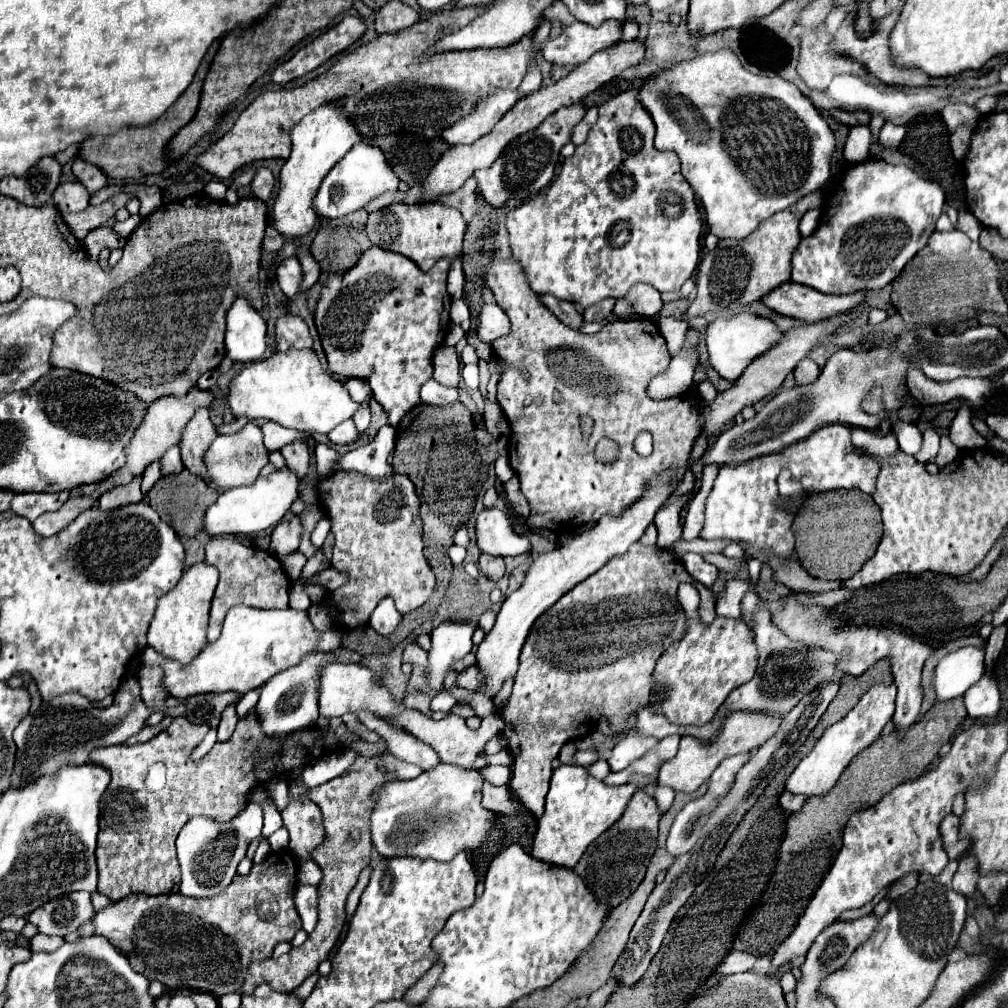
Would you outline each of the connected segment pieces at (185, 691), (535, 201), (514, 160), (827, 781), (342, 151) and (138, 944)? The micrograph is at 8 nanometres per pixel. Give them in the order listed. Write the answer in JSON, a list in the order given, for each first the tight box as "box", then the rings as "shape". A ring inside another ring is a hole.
[{"box":[142,605,340,697],"shape":[[[236,605],[226,613],[220,637],[208,643],[200,655],[188,665],[180,665],[174,659],[164,659],[152,647],[142,653],[146,667],[162,669],[162,685],[172,697],[190,697],[196,693],[248,693],[264,685],[272,675],[298,665],[312,651],[332,651],[340,647],[340,635],[334,631],[316,631],[306,611],[294,609],[252,609]]]},{"box":[508,89,702,307],"shape":[[[628,89],[616,97],[612,97],[610,101],[602,103],[598,107],[598,121],[596,125],[590,129],[588,139],[576,147],[576,153],[568,159],[564,159],[562,169],[558,173],[558,177],[544,189],[542,195],[532,197],[530,201],[526,201],[522,207],[514,209],[508,213],[508,233],[510,233],[510,249],[512,249],[512,257],[520,259],[520,265],[524,267],[530,287],[540,293],[540,295],[554,295],[558,299],[570,301],[570,303],[580,303],[582,307],[590,307],[606,297],[614,297],[620,299],[628,293],[628,289],[634,283],[648,283],[652,287],[656,287],[658,291],[678,291],[684,281],[688,277],[692,277],[694,269],[698,267],[700,261],[700,233],[702,233],[702,219],[698,213],[698,205],[696,199],[692,197],[692,187],[688,185],[688,181],[684,179],[682,171],[680,171],[680,161],[674,153],[662,153],[654,147],[654,123],[648,117],[648,111],[638,103],[638,91],[636,89]]]},{"box":[474,103,584,207],"shape":[[[576,103],[570,107],[562,107],[554,111],[546,121],[532,131],[516,137],[502,153],[500,157],[482,171],[476,171],[474,179],[478,183],[478,193],[492,205],[492,207],[502,207],[510,199],[526,201],[528,197],[540,193],[554,177],[556,163],[560,159],[560,149],[570,141],[574,125],[584,117],[584,105]]]},{"box":[786,685,896,797],"shape":[[[874,685],[860,701],[858,705],[838,723],[830,725],[822,739],[814,745],[814,749],[802,759],[802,763],[794,769],[794,773],[786,781],[786,789],[804,797],[812,795],[824,795],[834,787],[844,767],[850,763],[852,757],[856,757],[862,749],[872,745],[872,741],[880,735],[884,725],[894,715],[894,699],[896,699],[896,687],[894,685]]]},{"box":[270,103,364,237],"shape":[[[324,103],[316,107],[316,111],[308,113],[296,127],[292,127],[290,139],[292,139],[292,153],[280,171],[280,193],[274,203],[270,219],[284,237],[302,237],[318,221],[318,215],[312,209],[312,199],[322,179],[364,137],[356,129],[354,121],[350,121],[342,105]]]},{"box":[92,851,302,997],"shape":[[[290,851],[274,853],[274,861],[264,861],[254,865],[248,875],[236,875],[236,879],[212,899],[192,899],[180,893],[164,895],[144,895],[132,893],[116,903],[110,903],[92,917],[94,935],[106,937],[120,953],[132,953],[132,967],[146,975],[150,981],[160,981],[166,989],[192,989],[206,991],[216,997],[226,993],[238,993],[242,977],[242,957],[244,973],[246,965],[254,959],[268,959],[272,951],[282,941],[292,941],[296,931],[302,927],[302,921],[294,909],[292,893],[296,889],[298,861]]]}]

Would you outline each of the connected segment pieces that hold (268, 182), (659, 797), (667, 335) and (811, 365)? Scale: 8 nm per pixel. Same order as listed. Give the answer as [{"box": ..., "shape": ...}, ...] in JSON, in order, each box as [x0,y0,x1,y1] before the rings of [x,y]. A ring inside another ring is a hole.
[{"box":[250,167,274,201],"shape":[[[266,167],[256,169],[256,175],[254,175],[252,183],[250,183],[250,193],[252,193],[256,199],[266,201],[266,199],[270,197],[272,187],[274,187],[274,177],[272,177],[270,169],[266,169]]]},{"box":[654,785,674,815],"shape":[[[658,785],[656,791],[654,791],[654,799],[656,799],[656,803],[658,803],[660,813],[664,815],[664,813],[670,809],[672,801],[674,801],[674,791],[672,791],[670,787],[662,787],[662,785]]]},{"box":[658,317,688,355],"shape":[[[660,317],[658,319],[658,329],[662,337],[668,343],[668,351],[672,355],[680,353],[680,349],[686,347],[686,333],[688,333],[688,323],[674,319],[674,317]]]},{"box":[794,359,820,385],"shape":[[[804,359],[796,365],[794,369],[794,377],[796,377],[796,385],[808,385],[812,383],[820,373],[820,367],[812,361],[812,359]]]}]

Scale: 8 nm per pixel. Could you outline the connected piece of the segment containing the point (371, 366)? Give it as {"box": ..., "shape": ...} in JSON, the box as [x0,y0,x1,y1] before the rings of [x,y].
{"box":[314,245,450,427],"shape":[[[372,245],[360,255],[348,271],[328,275],[320,299],[314,309],[316,327],[328,359],[328,367],[340,377],[364,379],[374,399],[388,415],[388,423],[396,427],[400,419],[420,403],[420,387],[432,379],[432,355],[442,345],[442,335],[450,323],[450,295],[446,291],[448,261],[436,263],[430,271],[420,271],[416,263],[400,253],[392,253]]]}

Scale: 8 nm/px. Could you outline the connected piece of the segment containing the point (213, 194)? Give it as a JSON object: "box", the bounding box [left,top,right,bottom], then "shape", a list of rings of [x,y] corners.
{"box":[204,181,228,201],"shape":[[[210,181],[204,185],[204,195],[208,195],[212,201],[222,201],[228,187],[222,181]]]}

